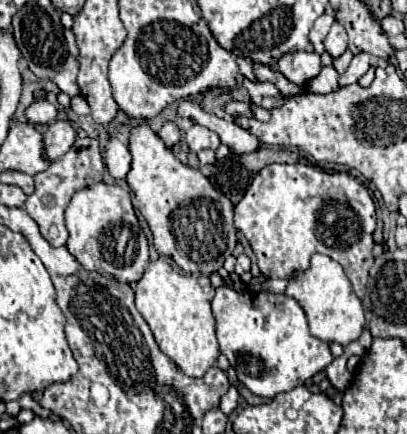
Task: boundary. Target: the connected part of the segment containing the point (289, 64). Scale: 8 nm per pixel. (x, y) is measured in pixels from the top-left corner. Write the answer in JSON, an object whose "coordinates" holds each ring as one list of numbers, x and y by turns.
{"coordinates":[[293,52,293,54,283,54,277,62,277,70,285,74,291,82,303,86,311,78,315,78,321,70,321,60,317,52]]}

